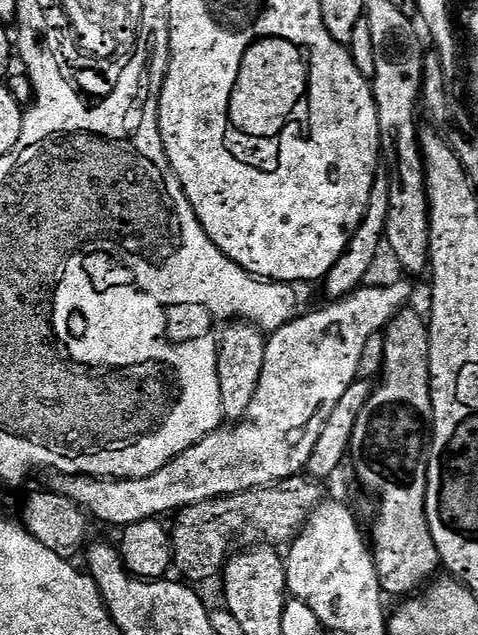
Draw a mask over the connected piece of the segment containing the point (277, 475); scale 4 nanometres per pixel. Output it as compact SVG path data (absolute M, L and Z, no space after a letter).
M403 280L396 284L387 284L384 288L360 286L345 299L327 302L324 308L319 308L308 316L296 315L294 320L282 324L277 331L270 333L265 350L265 366L261 366L257 394L253 394L249 410L234 426L220 426L209 433L201 445L202 451L207 451L207 468L215 480L191 480L193 456L191 452L182 452L180 456L161 466L161 470L145 478L113 480L102 476L55 474L49 484L50 491L77 502L77 506L81 506L98 523L100 520L103 524L116 524L116 529L122 530L137 522L166 517L166 512L175 514L190 504L235 496L238 492L249 492L253 488L266 488L290 476L300 475L310 465L317 438L321 438L333 410L337 410L337 402L341 402L341 397L345 390L349 390L353 381L360 379L359 367L363 364L363 355L367 352L371 335L375 331L378 333L386 329L387 323L394 318L396 312L410 305L407 303L411 300L411 288L406 284L408 281Z

